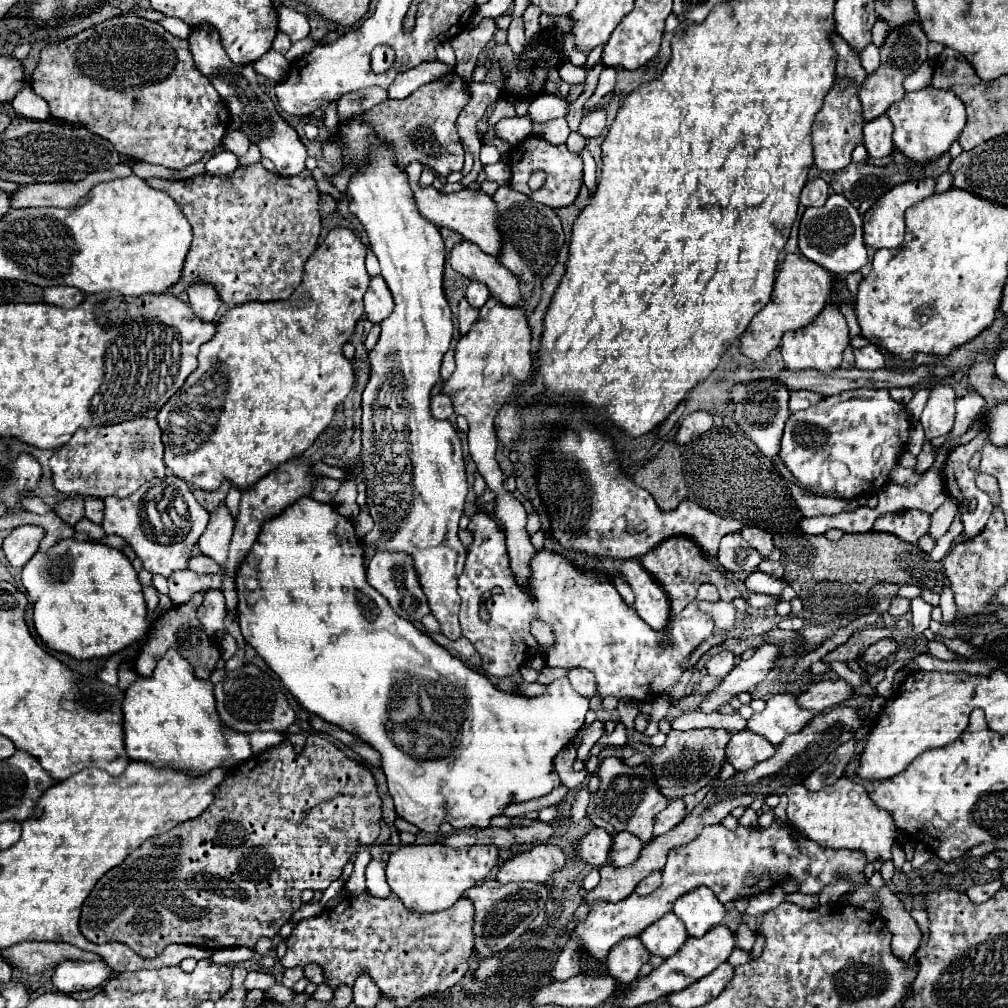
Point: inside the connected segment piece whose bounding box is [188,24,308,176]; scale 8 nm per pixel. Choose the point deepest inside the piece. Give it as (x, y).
(278, 141)

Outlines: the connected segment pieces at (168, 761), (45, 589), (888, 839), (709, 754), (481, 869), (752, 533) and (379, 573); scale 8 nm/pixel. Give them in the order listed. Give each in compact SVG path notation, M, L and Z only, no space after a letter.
M176 650L166 652L150 678L140 676L140 680L126 690L122 710L126 752L132 760L178 770L194 778L252 756L250 736L222 724L214 708L214 684L196 678L194 668Z
M76 538L58 540L48 552L36 552L22 568L22 586L34 608L34 628L42 642L56 652L64 652L76 660L112 656L134 642L140 642L150 624L138 574L130 560L116 548L100 542L80 542Z
M848 778L836 780L818 792L808 792L802 784L788 788L788 824L804 838L814 840L820 848L860 850L868 866L892 860L892 844L896 842L896 826L888 812L882 812L868 800L868 792Z
M712 728L670 732L664 746L656 748L646 760L646 764L654 772L654 778L656 778L654 782L658 792L666 796L666 800L678 800L688 794L696 794L698 790L712 784L726 762L724 750L728 740L730 740L730 734L726 730L712 730Z
M402 844L390 854L386 864L386 880L392 892L414 912L438 912L450 908L468 888L482 882L498 864L498 846L464 846L450 848L444 844Z
M744 526L744 530L742 530L740 534L744 536L744 540L746 540L752 548L760 550L760 554L762 554L764 558L766 558L768 552L774 548L774 544L772 544L772 534L770 534L768 530L764 530L764 528Z
M376 552L368 562L366 580L374 590L378 590L388 600L388 604L394 608L398 616L406 616L406 620L412 620L414 624L418 624L422 616L430 614L420 582L416 580L416 570L412 568L412 558L404 556L404 552Z

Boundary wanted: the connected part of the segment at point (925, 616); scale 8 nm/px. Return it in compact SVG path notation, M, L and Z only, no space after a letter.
M921 597L912 599L912 630L914 630L914 638L916 640L922 638L924 630L928 628L933 608L933 606L928 606Z

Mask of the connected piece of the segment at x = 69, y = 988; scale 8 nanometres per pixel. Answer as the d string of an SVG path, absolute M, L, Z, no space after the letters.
M106 960L62 962L56 966L52 984L62 994L72 994L72 992L80 992L80 990L98 988L110 976L112 976L112 968L106 964Z

